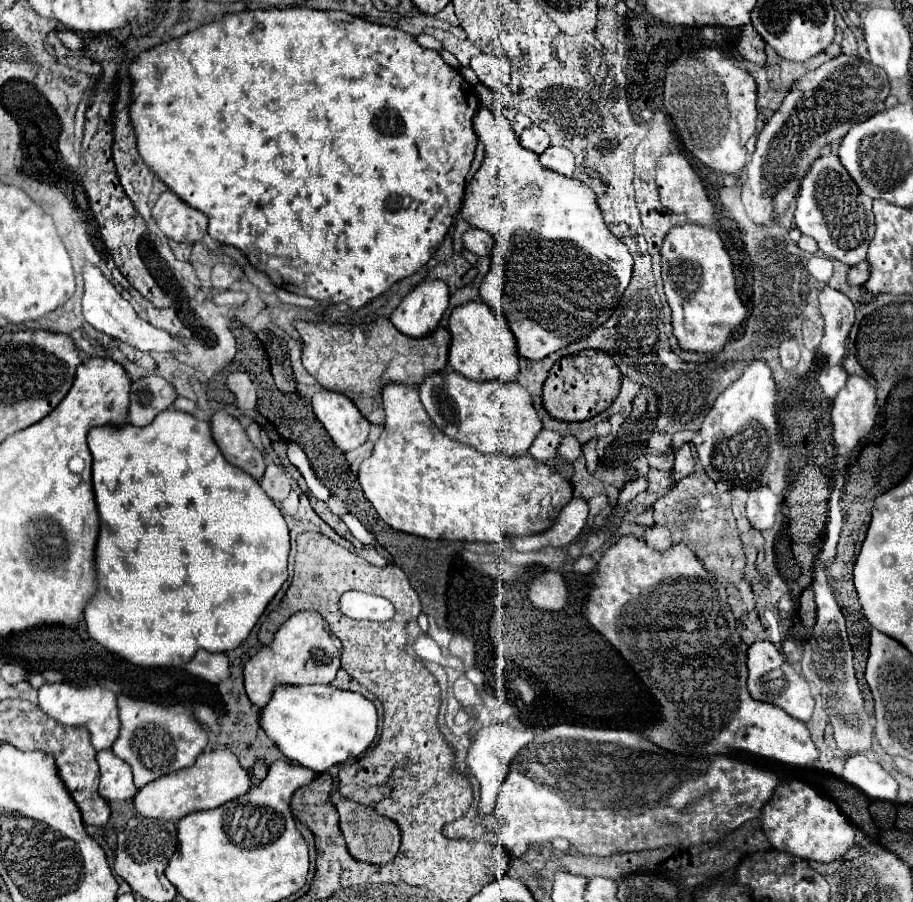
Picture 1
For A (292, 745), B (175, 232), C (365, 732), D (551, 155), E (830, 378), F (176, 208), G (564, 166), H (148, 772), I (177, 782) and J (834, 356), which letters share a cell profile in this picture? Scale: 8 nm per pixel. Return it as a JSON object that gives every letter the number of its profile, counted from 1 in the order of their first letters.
{"A":1,"B":2,"C":1,"D":3,"E":4,"F":2,"G":3,"H":5,"I":6,"J":7}

